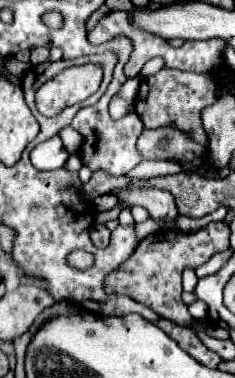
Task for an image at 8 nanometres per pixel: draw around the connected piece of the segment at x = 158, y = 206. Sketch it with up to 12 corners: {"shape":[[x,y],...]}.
{"shape":[[137,189],[118,194],[130,206],[142,206],[159,223],[177,217],[169,191]]}

